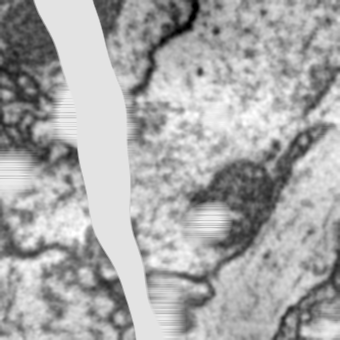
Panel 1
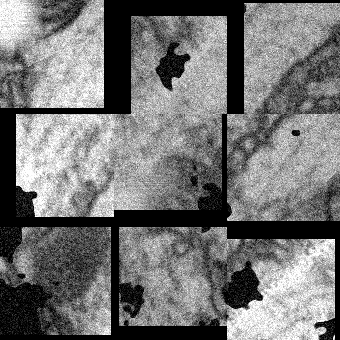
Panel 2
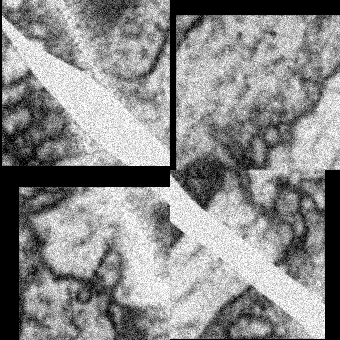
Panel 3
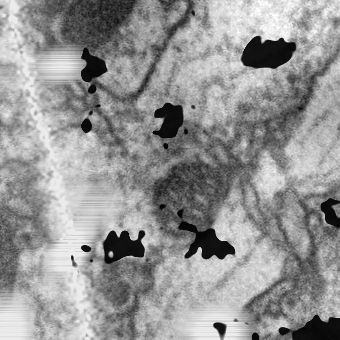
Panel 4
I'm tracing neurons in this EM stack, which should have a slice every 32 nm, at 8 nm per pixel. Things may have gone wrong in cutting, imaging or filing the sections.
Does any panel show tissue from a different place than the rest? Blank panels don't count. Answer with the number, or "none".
none

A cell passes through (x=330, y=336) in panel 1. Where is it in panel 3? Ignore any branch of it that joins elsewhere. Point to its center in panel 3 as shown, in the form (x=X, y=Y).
(x=246, y=328)

